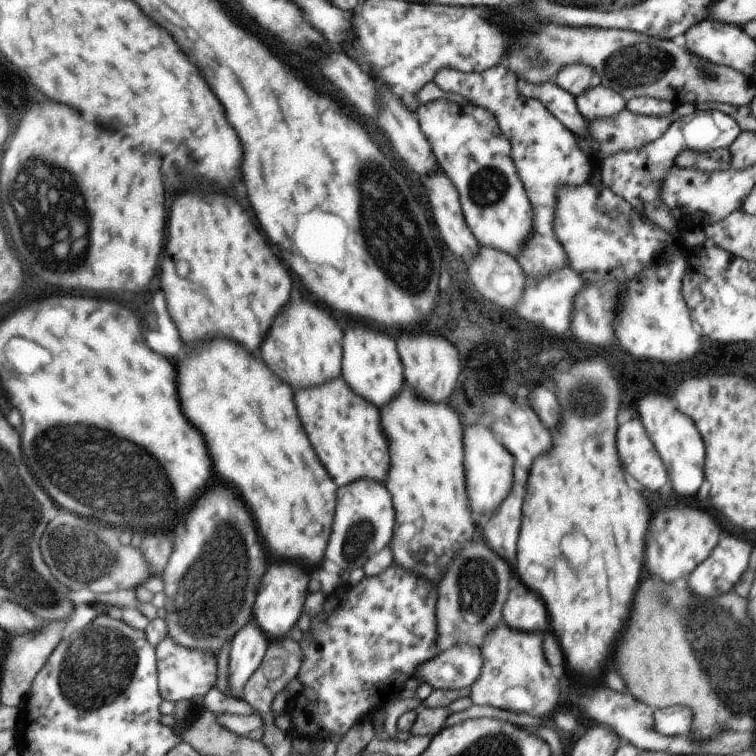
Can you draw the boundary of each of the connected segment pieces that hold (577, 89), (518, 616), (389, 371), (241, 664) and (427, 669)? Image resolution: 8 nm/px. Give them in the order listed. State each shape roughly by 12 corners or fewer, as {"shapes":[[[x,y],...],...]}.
{"shapes":[[[577,62],[553,81],[575,97],[599,86],[601,75]],[[519,582],[502,604],[512,629],[541,632],[541,600]],[[347,328],[343,380],[375,406],[403,384],[389,334]],[[255,621],[232,636],[228,681],[240,692],[268,645]],[[455,645],[418,668],[414,684],[458,689],[474,683],[477,647]]]}

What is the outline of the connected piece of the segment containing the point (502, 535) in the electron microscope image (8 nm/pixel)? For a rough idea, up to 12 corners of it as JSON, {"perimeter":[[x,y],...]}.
{"perimeter":[[515,461],[515,492],[485,524],[485,540],[515,562],[527,471]]}

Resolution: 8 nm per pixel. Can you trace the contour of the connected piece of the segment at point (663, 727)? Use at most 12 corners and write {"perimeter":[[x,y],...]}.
{"perimeter":[[689,707],[653,711],[654,727],[665,736],[689,734]]}

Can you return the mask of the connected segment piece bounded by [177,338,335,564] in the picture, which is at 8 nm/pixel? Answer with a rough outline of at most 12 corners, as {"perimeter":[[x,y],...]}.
{"perimeter":[[231,340],[179,396],[269,554],[317,564],[335,484],[289,386]]}

